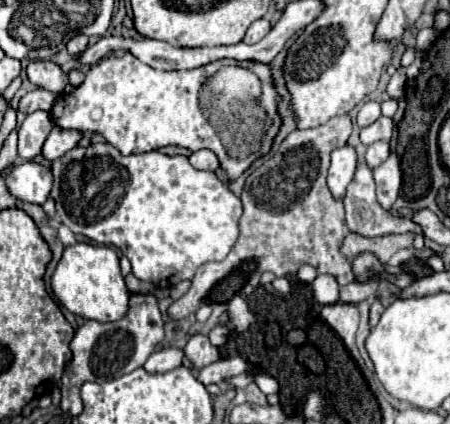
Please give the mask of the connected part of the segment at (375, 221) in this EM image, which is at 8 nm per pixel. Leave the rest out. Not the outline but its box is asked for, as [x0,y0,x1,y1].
[343,162,423,236]

